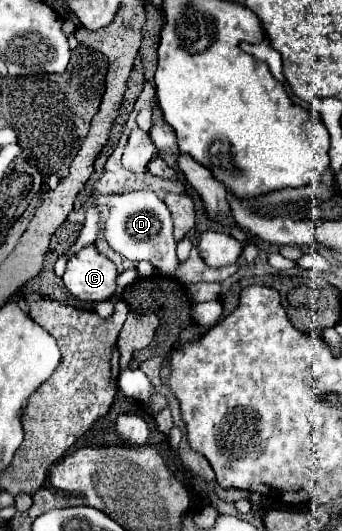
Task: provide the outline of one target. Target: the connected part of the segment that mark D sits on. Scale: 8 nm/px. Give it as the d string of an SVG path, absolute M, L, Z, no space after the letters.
M134 191L128 195L100 197L102 205L110 205L110 217L106 219L104 231L108 245L130 261L148 261L160 275L174 277L180 261L176 257L176 239L172 237L170 211L152 191Z

